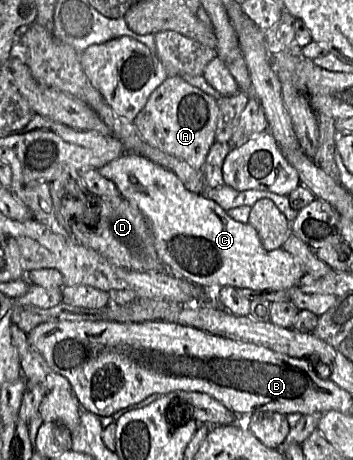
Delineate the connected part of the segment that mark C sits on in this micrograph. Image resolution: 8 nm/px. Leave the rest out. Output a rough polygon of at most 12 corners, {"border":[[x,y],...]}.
{"border":[[125,152],[98,168],[148,220],[165,267],[207,290],[287,291],[323,315],[331,294],[267,251],[249,223]]}

